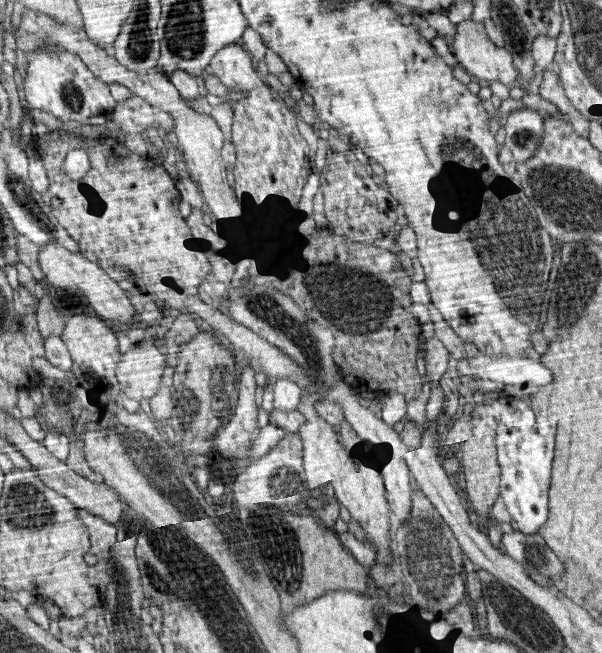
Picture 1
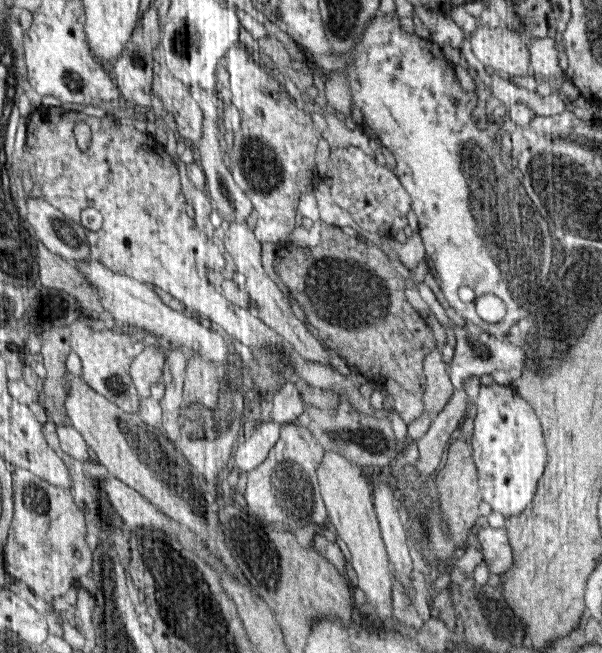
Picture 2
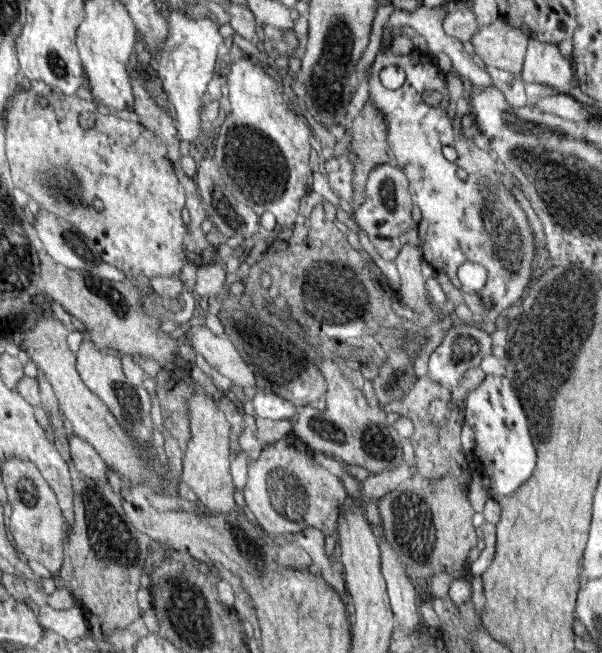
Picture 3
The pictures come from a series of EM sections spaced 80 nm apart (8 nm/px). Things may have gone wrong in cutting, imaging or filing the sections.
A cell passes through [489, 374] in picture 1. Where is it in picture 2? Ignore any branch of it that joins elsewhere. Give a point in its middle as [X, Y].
[481, 355]

